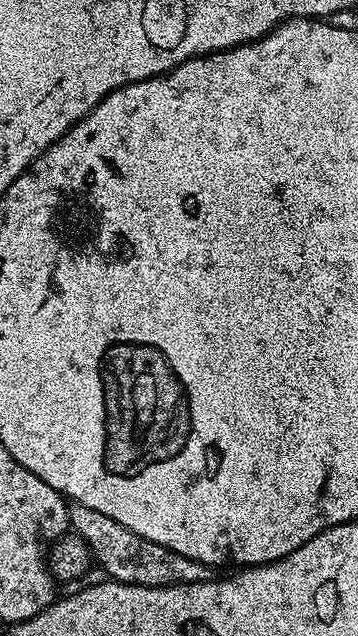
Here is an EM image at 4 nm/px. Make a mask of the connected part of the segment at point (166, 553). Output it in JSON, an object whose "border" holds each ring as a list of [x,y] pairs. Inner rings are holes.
{"border":[[[70,503],[69,527],[72,535],[83,538],[83,542],[87,542],[96,567],[101,567],[108,579],[118,580],[121,584],[162,588],[172,584],[194,584],[214,579],[215,572],[210,565],[200,564],[197,560],[187,558],[183,554],[175,554],[175,550],[167,546],[159,546],[159,542],[151,542],[119,526],[115,518],[107,518],[107,514],[99,514],[99,510],[91,510],[91,506]]]}

